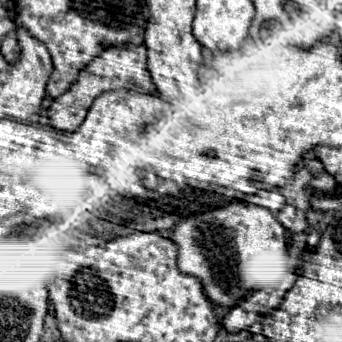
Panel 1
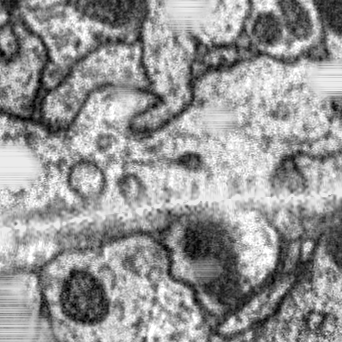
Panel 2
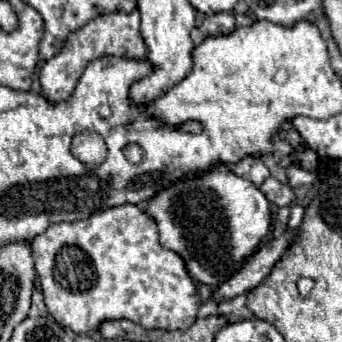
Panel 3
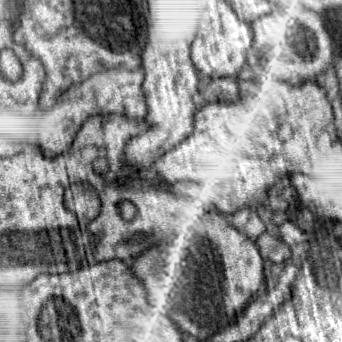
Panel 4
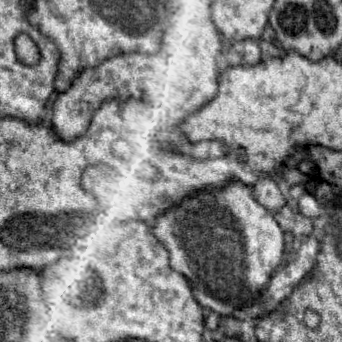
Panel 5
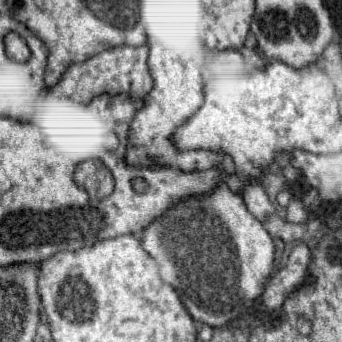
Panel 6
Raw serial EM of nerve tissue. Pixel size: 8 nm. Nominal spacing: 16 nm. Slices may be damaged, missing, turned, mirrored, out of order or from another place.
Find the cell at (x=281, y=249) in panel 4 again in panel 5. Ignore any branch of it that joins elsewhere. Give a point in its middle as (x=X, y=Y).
(x=294, y=222)

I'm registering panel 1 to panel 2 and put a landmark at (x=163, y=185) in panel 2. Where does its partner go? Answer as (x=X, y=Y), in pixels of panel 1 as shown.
(x=181, y=175)

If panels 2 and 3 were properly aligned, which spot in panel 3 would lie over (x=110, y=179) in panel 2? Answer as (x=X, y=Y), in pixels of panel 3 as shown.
(x=112, y=146)

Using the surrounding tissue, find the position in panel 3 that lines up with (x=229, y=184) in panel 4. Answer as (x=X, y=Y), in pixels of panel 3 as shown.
(x=232, y=133)

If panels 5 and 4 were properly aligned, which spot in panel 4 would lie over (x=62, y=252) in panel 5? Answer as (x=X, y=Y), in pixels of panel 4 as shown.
(x=41, y=269)

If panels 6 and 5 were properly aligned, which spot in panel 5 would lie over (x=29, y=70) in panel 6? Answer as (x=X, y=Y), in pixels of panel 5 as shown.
(x=39, y=73)

